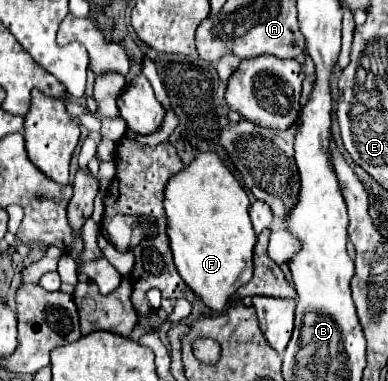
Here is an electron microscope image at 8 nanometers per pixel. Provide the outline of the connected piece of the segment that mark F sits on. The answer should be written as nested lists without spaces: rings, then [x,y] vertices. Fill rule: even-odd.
[[[200,153],[182,173],[174,175],[164,191],[164,209],[168,215],[168,237],[174,253],[174,263],[184,283],[198,295],[198,299],[212,311],[222,311],[228,299],[252,279],[252,251],[257,235],[248,215],[248,195],[238,179],[214,153]]]

